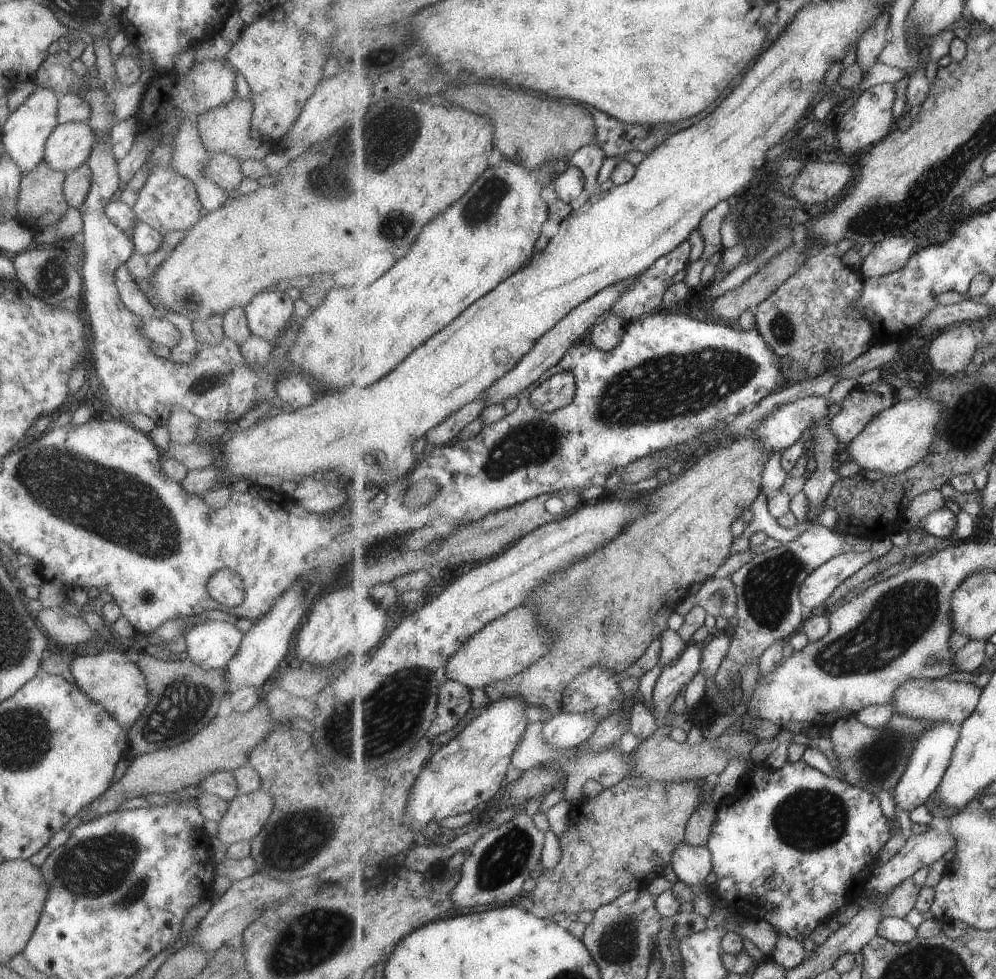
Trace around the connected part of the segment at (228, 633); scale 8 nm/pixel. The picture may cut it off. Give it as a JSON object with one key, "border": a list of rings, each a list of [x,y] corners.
{"border":[[[205,620],[184,634],[185,651],[203,670],[224,668],[237,652],[241,637],[242,632],[229,622]]]}

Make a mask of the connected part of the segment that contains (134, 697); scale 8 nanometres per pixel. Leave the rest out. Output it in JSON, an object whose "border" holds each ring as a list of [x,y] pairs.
{"border":[[[102,651],[96,655],[74,657],[69,670],[75,686],[95,704],[103,706],[105,712],[119,724],[119,728],[128,731],[147,704],[147,685],[141,670],[119,651]]]}

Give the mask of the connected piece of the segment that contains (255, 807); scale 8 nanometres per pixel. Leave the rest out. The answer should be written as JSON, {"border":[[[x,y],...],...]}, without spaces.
{"border":[[[261,788],[251,794],[235,795],[235,798],[228,802],[226,813],[218,822],[217,840],[228,845],[250,841],[263,828],[271,810],[273,800]]]}

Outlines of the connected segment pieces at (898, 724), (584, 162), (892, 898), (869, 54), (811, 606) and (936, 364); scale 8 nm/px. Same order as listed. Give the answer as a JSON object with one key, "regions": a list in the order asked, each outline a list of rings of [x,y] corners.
{"regions":[[[[895,714],[895,718],[885,728],[865,726],[855,715],[841,718],[831,726],[831,742],[833,752],[837,756],[837,762],[832,766],[833,770],[839,772],[842,775],[841,780],[847,784],[863,788],[871,794],[877,795],[881,791],[896,788],[911,764],[911,754],[919,736],[927,732],[931,724],[933,722],[901,714]]],[[[596,142],[585,146],[585,148],[581,148],[581,150],[571,158],[570,164],[577,166],[577,168],[580,168],[583,174],[585,174],[586,187],[581,193],[581,196],[579,196],[583,202],[587,202],[587,200],[593,196],[593,192],[589,192],[589,190],[593,190],[593,188],[597,186],[597,176],[599,176],[601,166],[605,164],[606,158],[607,154],[605,150]]],[[[913,877],[907,878],[899,886],[896,886],[890,893],[887,893],[887,900],[881,904],[883,906],[883,918],[896,916],[904,919],[909,912],[916,908],[921,886]]],[[[887,10],[877,16],[874,23],[863,32],[855,50],[855,62],[857,63],[860,71],[867,74],[868,70],[877,61],[877,56],[885,46],[885,33],[888,27],[888,14]]],[[[891,538],[879,540],[876,547],[867,552],[857,554],[848,552],[841,554],[821,565],[817,570],[809,574],[801,586],[801,602],[808,614],[820,611],[820,607],[827,602],[827,598],[843,584],[843,580],[851,578],[855,572],[859,572],[865,564],[891,552],[893,542]]],[[[970,323],[941,331],[929,344],[930,364],[941,375],[962,375],[973,370],[973,354],[980,345]]]]}

